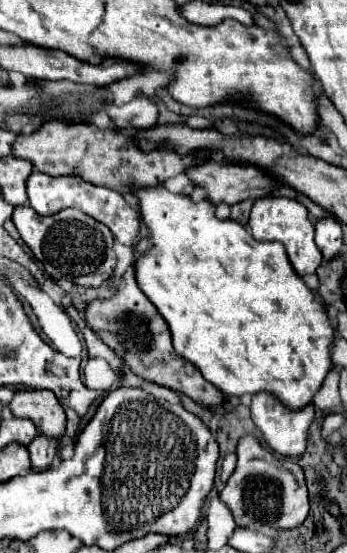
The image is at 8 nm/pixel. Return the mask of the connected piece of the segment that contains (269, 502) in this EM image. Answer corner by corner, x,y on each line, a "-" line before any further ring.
253,435
239,439
237,469
229,477
219,497
223,503
229,505
237,525
265,523
277,529
293,529
293,527
299,527
309,513
307,487
305,487
301,467
289,459
287,461
277,459

